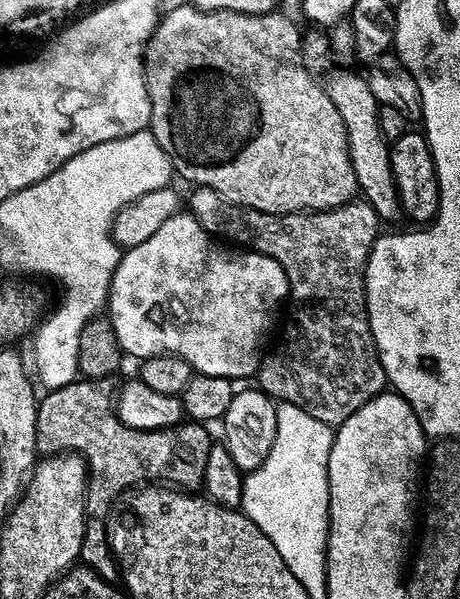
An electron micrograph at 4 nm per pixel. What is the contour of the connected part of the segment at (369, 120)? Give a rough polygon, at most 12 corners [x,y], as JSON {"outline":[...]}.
{"outline":[[336,67],[326,88],[342,123],[356,188],[381,222],[401,220],[367,76]]}

